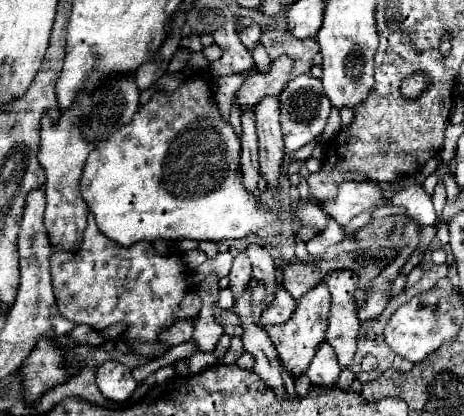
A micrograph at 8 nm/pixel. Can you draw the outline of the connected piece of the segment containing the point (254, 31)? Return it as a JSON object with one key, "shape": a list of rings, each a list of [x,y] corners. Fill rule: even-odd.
{"shape":[[[257,24],[249,26],[249,28],[237,28],[239,30],[239,36],[241,36],[241,42],[245,44],[245,48],[251,52],[257,44],[259,44],[259,36],[261,36],[261,28]]]}

